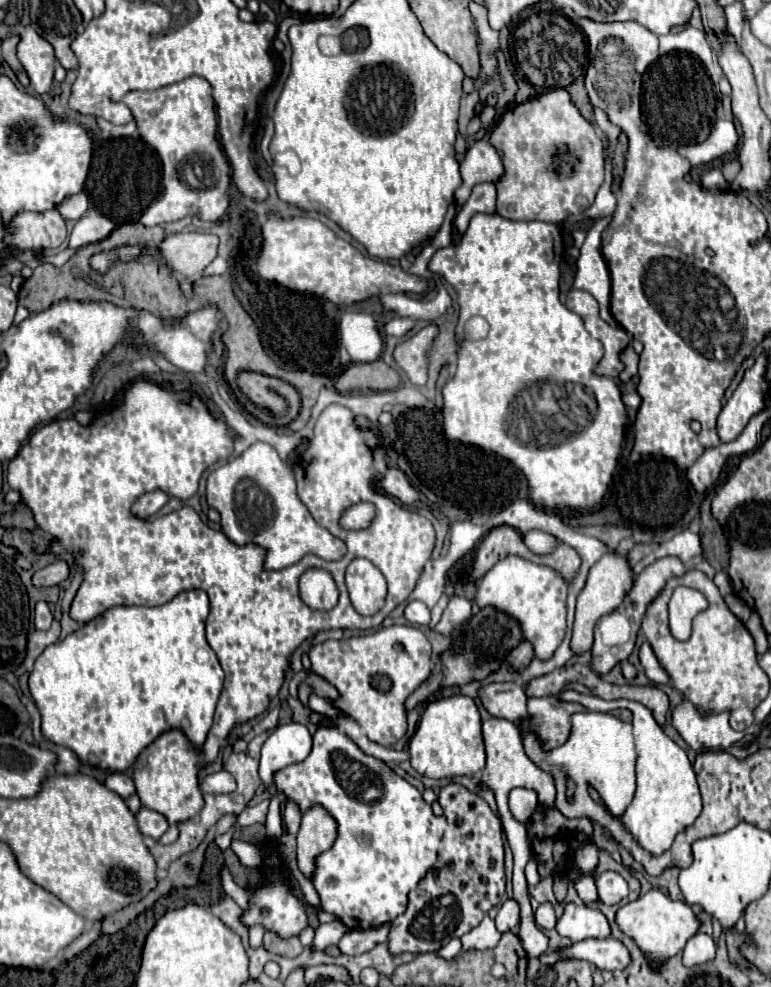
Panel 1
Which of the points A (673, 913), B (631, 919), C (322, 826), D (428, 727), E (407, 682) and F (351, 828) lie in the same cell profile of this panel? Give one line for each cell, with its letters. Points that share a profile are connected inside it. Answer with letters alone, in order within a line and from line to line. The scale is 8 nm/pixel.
A B
C
D
E
F

